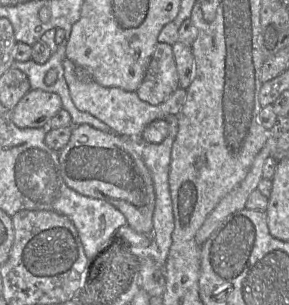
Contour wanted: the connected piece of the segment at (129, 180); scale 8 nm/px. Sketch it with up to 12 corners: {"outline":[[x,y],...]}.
{"outline":[[74,126],[65,183],[151,234],[154,183],[139,139]]}

